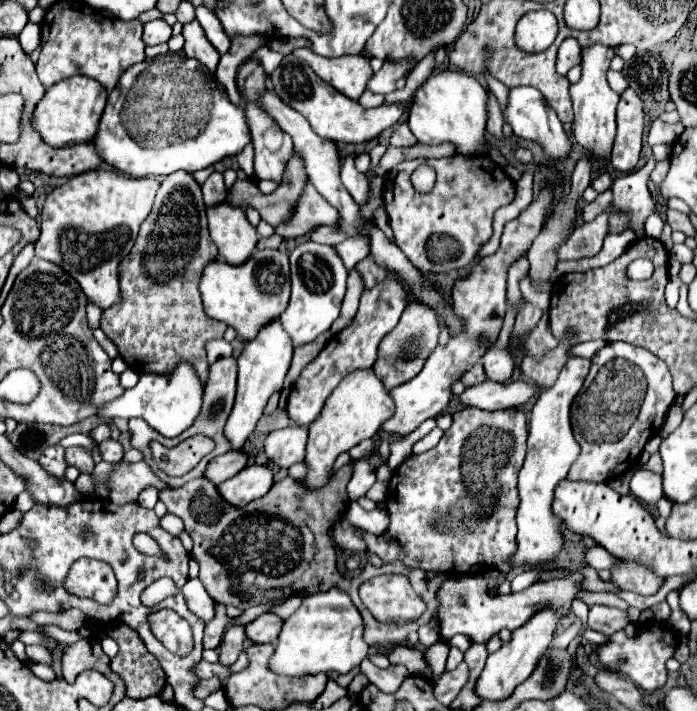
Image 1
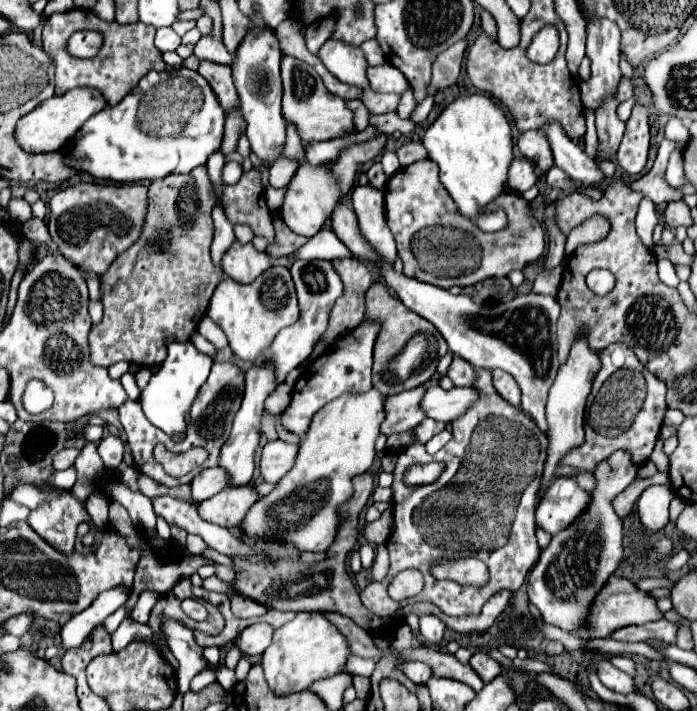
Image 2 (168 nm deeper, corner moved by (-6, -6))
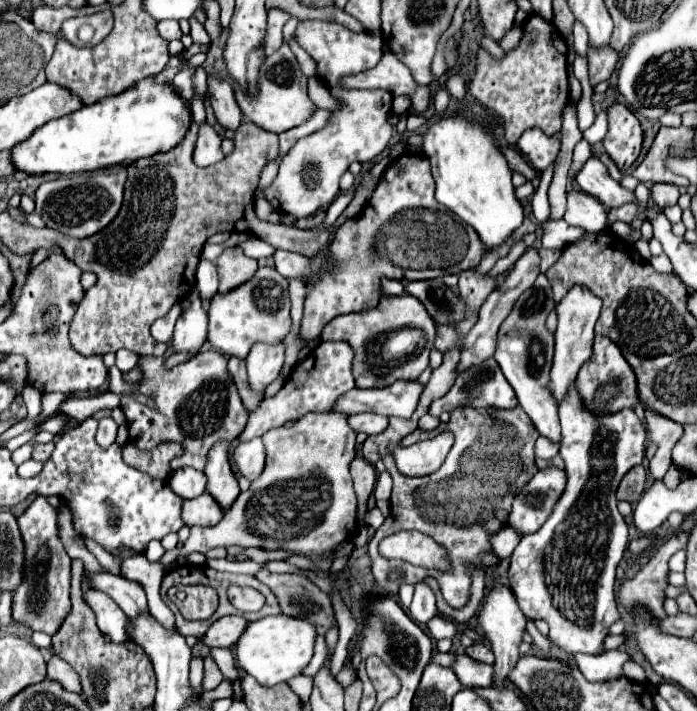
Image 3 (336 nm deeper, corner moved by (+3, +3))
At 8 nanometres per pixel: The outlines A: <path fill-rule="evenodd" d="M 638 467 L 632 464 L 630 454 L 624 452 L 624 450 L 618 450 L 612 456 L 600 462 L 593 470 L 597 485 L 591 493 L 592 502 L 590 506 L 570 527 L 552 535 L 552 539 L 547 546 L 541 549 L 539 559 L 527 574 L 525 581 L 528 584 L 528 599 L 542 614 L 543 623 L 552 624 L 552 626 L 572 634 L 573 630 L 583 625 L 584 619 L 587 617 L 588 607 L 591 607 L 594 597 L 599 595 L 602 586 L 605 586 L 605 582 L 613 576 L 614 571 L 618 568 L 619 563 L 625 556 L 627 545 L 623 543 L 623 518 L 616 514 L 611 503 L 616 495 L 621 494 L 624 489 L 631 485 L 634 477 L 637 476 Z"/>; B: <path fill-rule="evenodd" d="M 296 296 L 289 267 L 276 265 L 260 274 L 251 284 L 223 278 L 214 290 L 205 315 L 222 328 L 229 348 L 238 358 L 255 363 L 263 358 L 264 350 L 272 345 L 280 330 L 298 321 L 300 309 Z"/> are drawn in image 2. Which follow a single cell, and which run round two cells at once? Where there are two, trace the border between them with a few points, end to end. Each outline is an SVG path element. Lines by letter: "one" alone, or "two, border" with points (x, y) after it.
A: one
B: one

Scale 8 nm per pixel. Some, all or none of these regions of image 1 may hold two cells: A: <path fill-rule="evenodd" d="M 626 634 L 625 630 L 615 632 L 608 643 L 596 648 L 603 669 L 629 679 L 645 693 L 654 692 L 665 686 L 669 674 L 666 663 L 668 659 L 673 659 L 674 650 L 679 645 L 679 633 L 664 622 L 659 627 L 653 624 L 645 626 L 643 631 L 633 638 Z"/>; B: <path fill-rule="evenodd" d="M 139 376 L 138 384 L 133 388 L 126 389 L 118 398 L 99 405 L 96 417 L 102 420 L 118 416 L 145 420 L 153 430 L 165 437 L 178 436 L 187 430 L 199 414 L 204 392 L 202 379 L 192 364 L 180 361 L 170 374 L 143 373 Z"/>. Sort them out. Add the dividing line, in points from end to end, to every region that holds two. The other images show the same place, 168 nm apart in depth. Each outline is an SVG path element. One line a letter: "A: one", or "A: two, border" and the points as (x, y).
A: one
B: one

